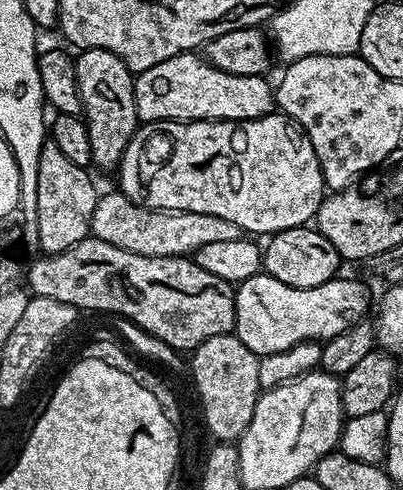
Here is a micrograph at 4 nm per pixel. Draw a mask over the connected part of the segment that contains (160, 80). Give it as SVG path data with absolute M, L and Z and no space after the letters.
M197 53L176 55L136 76L133 92L137 118L141 123L164 119L258 119L275 107L275 91L263 75L223 73Z

